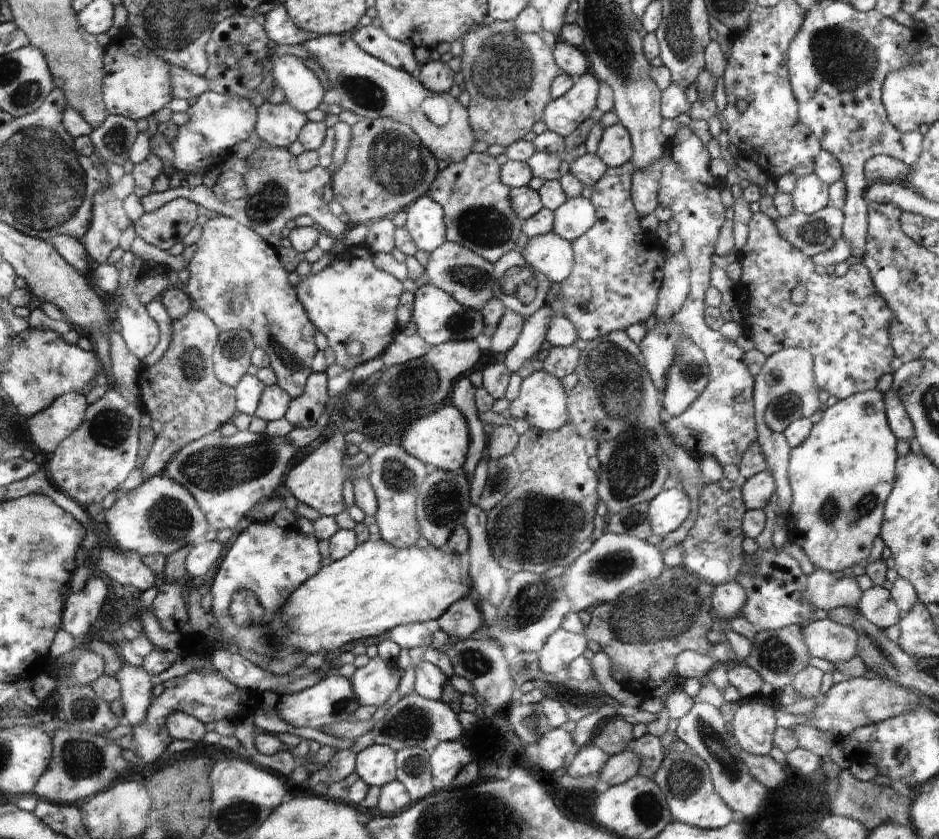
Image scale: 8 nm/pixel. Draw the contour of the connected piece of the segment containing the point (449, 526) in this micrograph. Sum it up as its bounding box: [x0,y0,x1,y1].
[416,469,470,549]

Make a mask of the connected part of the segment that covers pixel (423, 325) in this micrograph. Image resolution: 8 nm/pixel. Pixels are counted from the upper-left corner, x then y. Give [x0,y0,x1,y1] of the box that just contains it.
[412,283,484,345]

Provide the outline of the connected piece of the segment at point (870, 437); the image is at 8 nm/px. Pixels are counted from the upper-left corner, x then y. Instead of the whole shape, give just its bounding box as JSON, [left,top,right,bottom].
[787,389,899,573]

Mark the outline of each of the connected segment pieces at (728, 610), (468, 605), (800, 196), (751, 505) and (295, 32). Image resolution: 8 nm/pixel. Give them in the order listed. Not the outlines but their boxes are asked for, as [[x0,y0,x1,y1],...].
[[712,580,746,642],[437,598,485,640],[791,173,830,214],[741,468,775,509],[263,4,317,46]]

